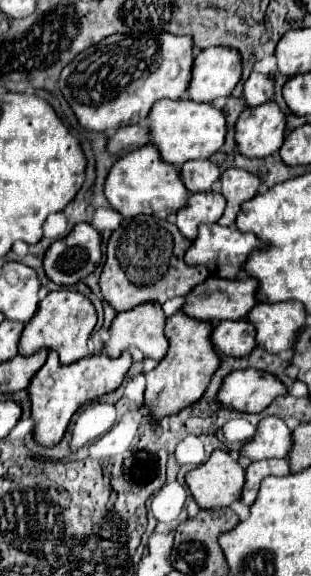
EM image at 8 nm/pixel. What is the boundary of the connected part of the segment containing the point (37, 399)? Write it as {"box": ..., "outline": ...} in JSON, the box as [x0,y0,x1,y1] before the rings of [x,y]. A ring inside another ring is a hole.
{"box":[29,350,133,446],"outline":[[[51,350],[47,362],[33,376],[33,380],[29,384],[31,416],[35,418],[37,442],[41,442],[43,446],[55,446],[63,438],[63,434],[69,426],[69,420],[77,412],[77,408],[119,388],[127,370],[131,368],[131,362],[133,362],[131,354],[121,352],[119,358],[109,358],[107,354],[93,354],[89,358],[81,358],[73,364],[63,366],[59,362],[59,354],[55,350]]]}

